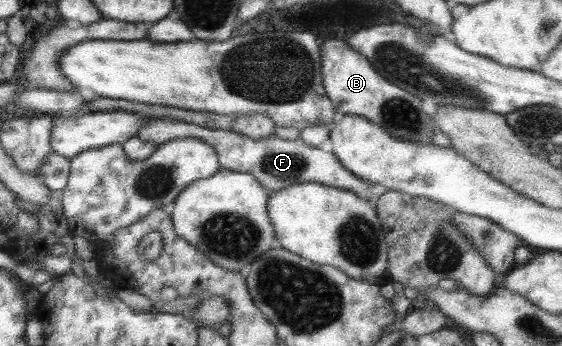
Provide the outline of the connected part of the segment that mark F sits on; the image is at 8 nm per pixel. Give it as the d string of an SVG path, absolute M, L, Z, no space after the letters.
M167 117L146 120L146 124L137 136L143 142L154 142L157 146L176 138L193 137L201 139L216 150L221 169L252 174L269 195L283 190L287 186L295 186L297 183L305 182L321 183L323 186L350 191L355 195L367 192L372 185L349 172L336 160L336 156L332 152L323 151L320 147L311 148L300 138L297 140L281 140L273 134L263 140L253 140L229 130L213 130L191 126L187 122L179 122Z

